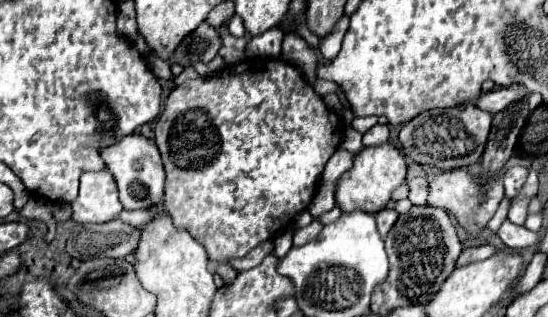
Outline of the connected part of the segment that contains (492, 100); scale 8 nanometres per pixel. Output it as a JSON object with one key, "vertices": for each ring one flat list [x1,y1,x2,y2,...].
{"vertices":[[518,87,488,91,488,93,482,93,478,97,476,107,480,107,482,111,490,111,494,115,494,113,506,109,506,105,514,103,514,99,522,99,522,95,526,95,526,91,524,89,518,89]]}

